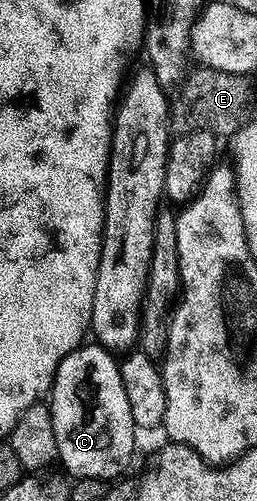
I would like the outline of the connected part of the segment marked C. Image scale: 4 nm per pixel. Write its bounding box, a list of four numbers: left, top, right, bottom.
[49,343,137,479]

